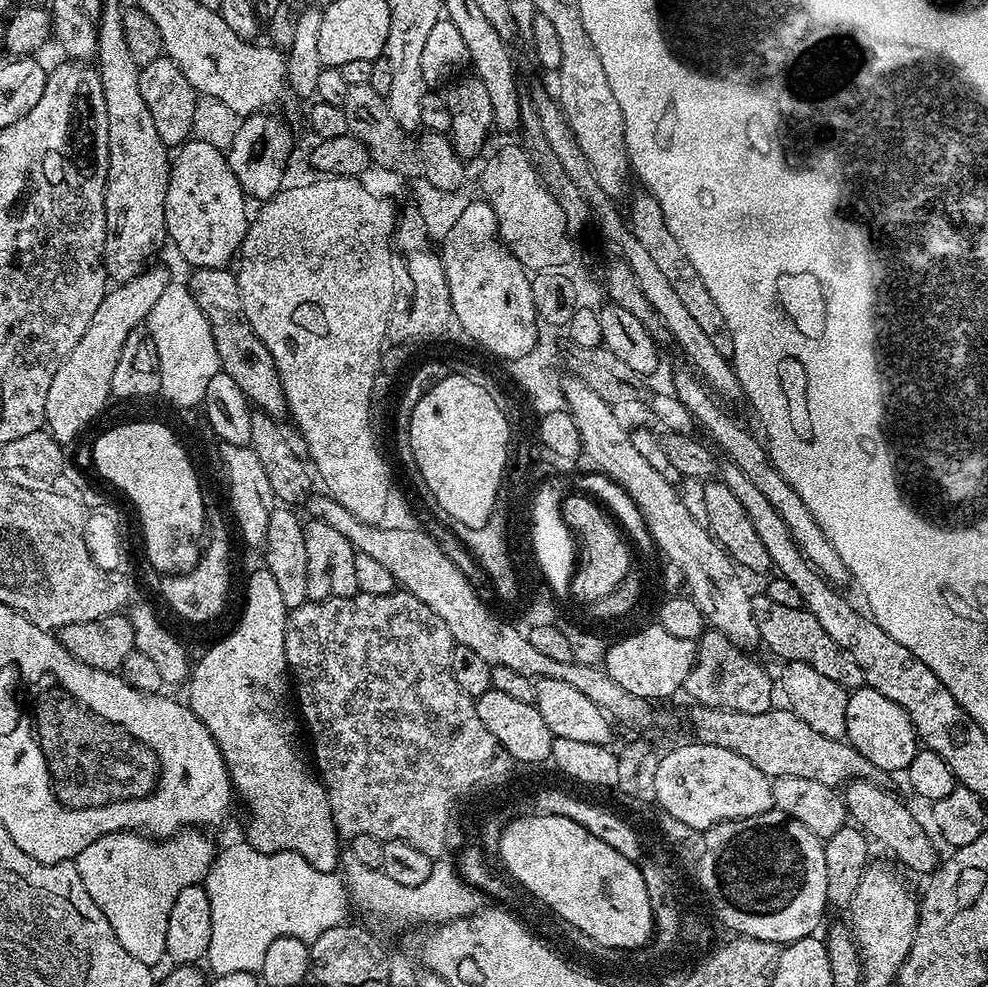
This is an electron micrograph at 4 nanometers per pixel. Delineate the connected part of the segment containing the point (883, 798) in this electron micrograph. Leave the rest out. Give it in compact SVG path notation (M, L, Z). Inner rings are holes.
M871 779L849 780L843 785L842 795L848 808L851 823L867 834L873 841L885 844L906 867L912 872L931 874L936 871L938 855L926 829L920 825L920 820L899 800L891 796L884 788L872 784Z

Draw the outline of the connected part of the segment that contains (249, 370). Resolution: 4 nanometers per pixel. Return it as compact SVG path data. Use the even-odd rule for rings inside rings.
M192 268L192 277L186 280L194 302L206 314L210 322L214 344L217 347L221 371L229 374L241 387L249 401L273 418L287 415L285 392L281 376L273 355L267 350L265 343L255 334L250 326L250 318L246 318L246 310L242 310L242 294L236 281L235 271L223 268Z

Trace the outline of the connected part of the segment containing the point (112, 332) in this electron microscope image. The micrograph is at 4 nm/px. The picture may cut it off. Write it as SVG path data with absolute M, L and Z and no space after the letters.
M145 267L143 272L130 280L125 280L119 286L105 292L102 306L94 310L94 318L90 318L90 326L86 326L86 334L78 341L78 346L70 350L66 362L58 366L58 374L54 374L54 382L50 382L50 390L46 394L46 414L44 423L48 435L53 436L62 446L69 446L80 436L80 431L107 406L112 396L112 379L114 366L118 366L118 354L122 354L122 346L126 346L126 338L135 328L141 327L154 310L154 302L162 295L162 290L170 283L170 276L164 268Z

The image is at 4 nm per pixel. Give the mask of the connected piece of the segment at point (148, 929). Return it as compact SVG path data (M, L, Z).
M189 826L171 838L149 838L139 831L111 832L86 846L75 858L76 869L90 898L106 914L122 950L149 966L166 956L166 926L174 898L186 886L199 884L211 868L214 857L207 831Z

